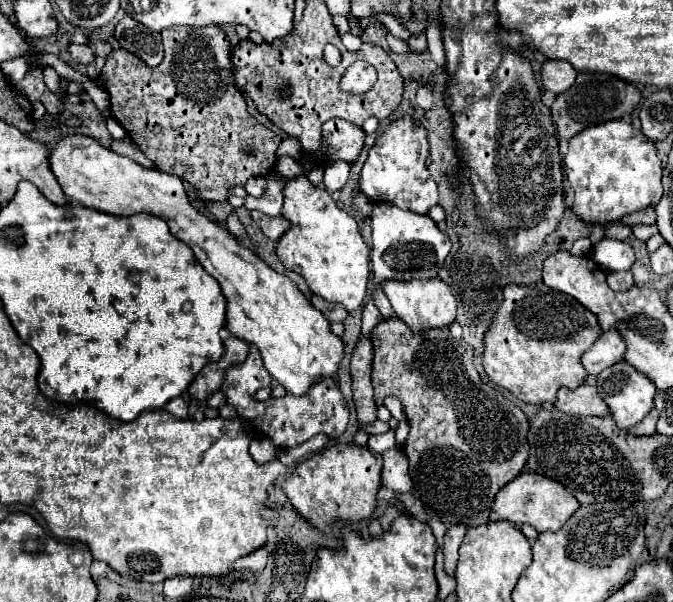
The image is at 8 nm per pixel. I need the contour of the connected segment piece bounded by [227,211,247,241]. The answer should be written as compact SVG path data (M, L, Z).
M231 211L231 213L229 213L229 217L227 217L227 229L229 229L229 231L231 231L233 235L241 237L243 241L247 241L247 235L245 235L245 229L243 229L243 225L239 223L239 219L237 219L235 211Z

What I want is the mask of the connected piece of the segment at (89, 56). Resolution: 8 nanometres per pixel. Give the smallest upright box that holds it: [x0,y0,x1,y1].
[67,43,93,65]

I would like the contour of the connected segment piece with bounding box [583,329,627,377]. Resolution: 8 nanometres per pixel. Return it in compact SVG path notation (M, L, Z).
M615 329L605 331L599 335L599 339L593 343L593 347L583 353L583 367L591 377L597 377L603 369L621 361L623 351L627 351L623 337Z

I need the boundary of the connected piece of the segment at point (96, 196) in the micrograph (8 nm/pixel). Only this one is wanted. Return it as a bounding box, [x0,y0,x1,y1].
[49,135,343,397]

